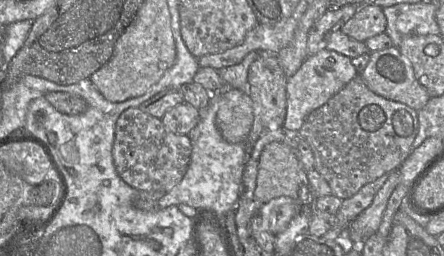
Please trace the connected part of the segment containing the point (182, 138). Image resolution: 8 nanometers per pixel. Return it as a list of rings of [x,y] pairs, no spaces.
[[[139,107],[126,109],[116,121],[112,147],[114,166],[121,179],[134,189],[169,192],[184,177],[191,152],[188,135],[170,132],[161,119],[145,113]]]

